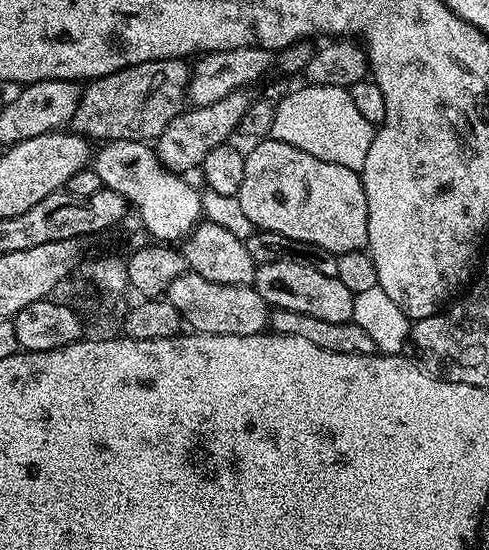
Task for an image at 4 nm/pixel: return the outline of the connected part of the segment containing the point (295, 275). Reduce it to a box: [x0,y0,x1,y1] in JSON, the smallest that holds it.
[253,261,355,323]

